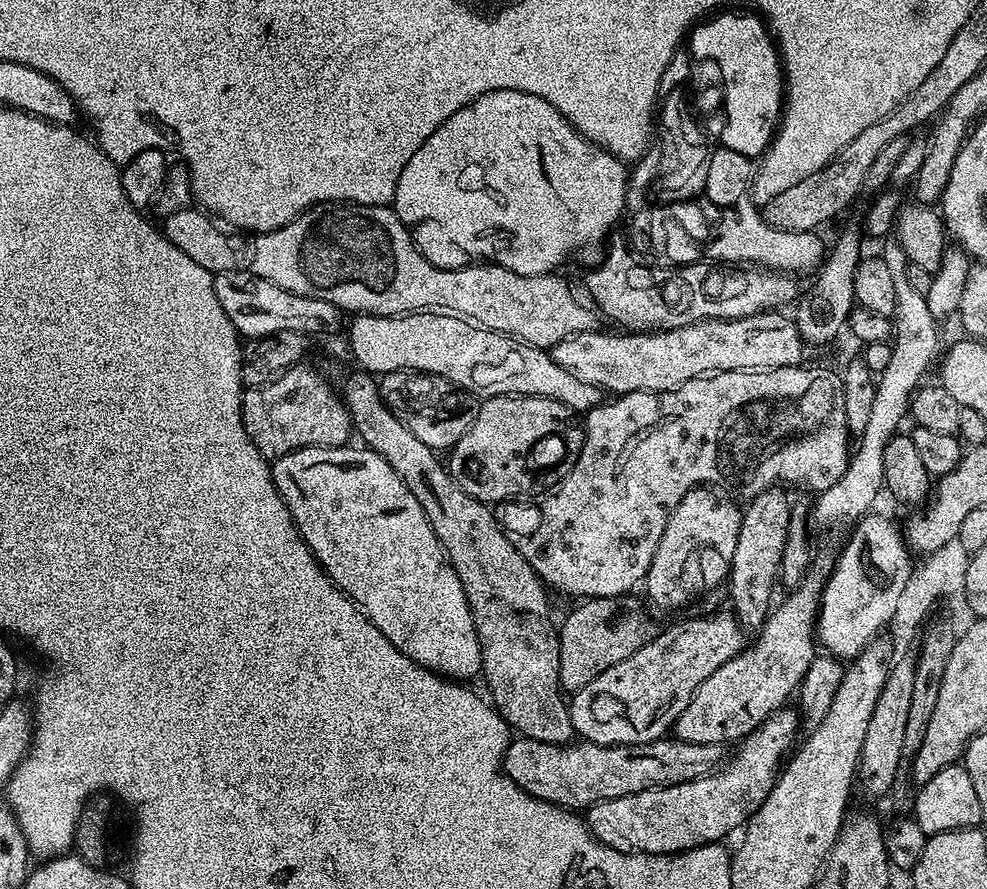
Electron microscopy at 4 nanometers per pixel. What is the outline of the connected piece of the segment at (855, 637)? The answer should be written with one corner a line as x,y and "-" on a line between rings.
867,514
851,529
848,545
835,559
816,617
819,647
829,656
845,662
864,651
889,627
895,616
897,601
905,589
914,567
905,533
888,516

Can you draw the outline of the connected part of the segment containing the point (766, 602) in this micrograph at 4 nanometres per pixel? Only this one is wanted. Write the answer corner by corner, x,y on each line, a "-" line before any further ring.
778,486
757,491
752,503
745,505
736,550
730,564
728,585
730,598
737,620
748,630
759,629
768,615
772,592
776,590
781,566
782,550
788,540
789,520
792,517
792,502

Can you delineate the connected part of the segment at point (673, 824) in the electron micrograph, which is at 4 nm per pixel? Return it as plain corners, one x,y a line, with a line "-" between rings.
785,706
763,720
749,736
739,741
737,748
740,749
733,756
731,753
727,763
710,776
646,789
590,806
586,823
592,835
619,852
675,855
679,851
723,841
723,836
730,835
735,828
743,829
770,794
786,757
797,743
800,718
790,709

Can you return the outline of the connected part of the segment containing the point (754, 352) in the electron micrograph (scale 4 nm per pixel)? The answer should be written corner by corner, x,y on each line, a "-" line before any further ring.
769,310
760,312
756,316
747,316
746,318
738,318
737,320
722,320
719,318
705,318
697,320
694,324
687,324
681,328
665,328
663,330
653,330
651,332
637,332
635,334
616,334
620,336
611,336
608,332
591,332
585,330
579,332
577,336
566,338
562,342
558,342
550,349
550,360
557,364
562,371
566,372
569,377
581,380
583,383
590,383
598,390
608,391
608,394
627,394
630,392
669,392
678,386
682,386
686,382
696,380
700,376
715,376
718,372
768,372
771,368
795,368
801,363
800,360
804,356
806,344
801,339
800,332
796,329
796,321
791,315
785,314
780,310

